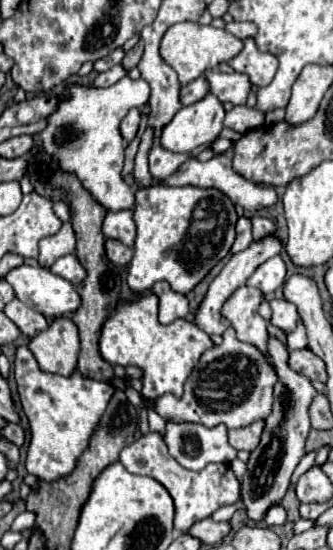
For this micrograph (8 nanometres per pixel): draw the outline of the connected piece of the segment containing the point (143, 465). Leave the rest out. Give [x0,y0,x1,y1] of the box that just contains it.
[119,432,239,532]

